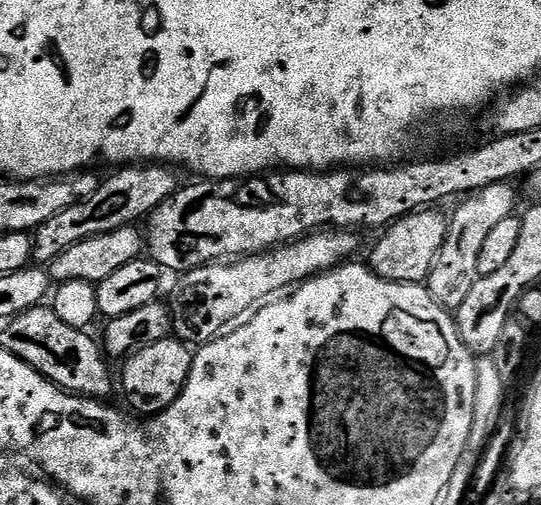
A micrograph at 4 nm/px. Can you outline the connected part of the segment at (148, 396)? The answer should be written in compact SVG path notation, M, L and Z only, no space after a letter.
M168 338L161 342L146 344L138 352L132 352L126 357L123 368L123 392L127 395L126 407L132 413L143 418L158 416L170 404L177 402L185 382L189 378L193 352L184 341L178 338Z

